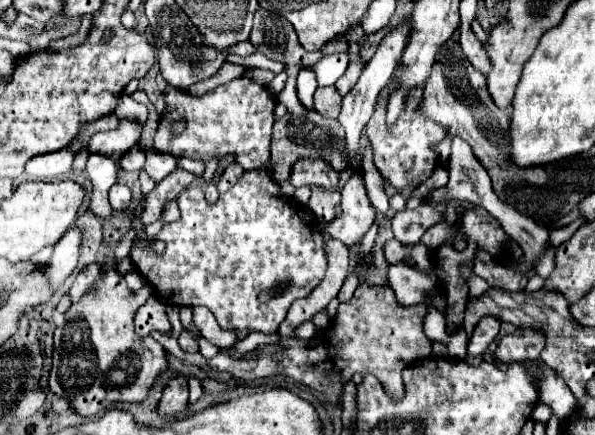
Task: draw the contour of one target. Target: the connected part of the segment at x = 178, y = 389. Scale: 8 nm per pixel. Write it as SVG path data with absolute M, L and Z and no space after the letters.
M172 378L168 386L164 388L164 396L158 404L158 414L162 416L172 416L176 412L184 412L188 404L188 384L186 378Z

